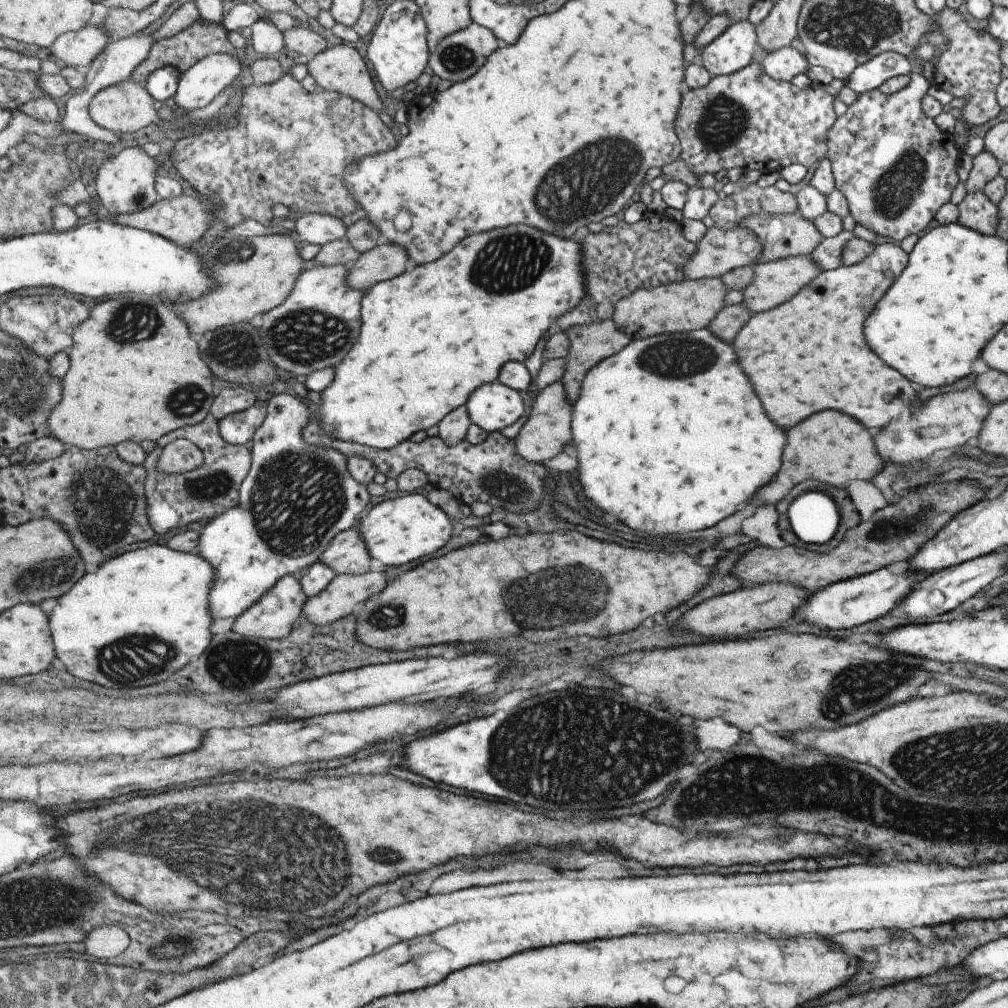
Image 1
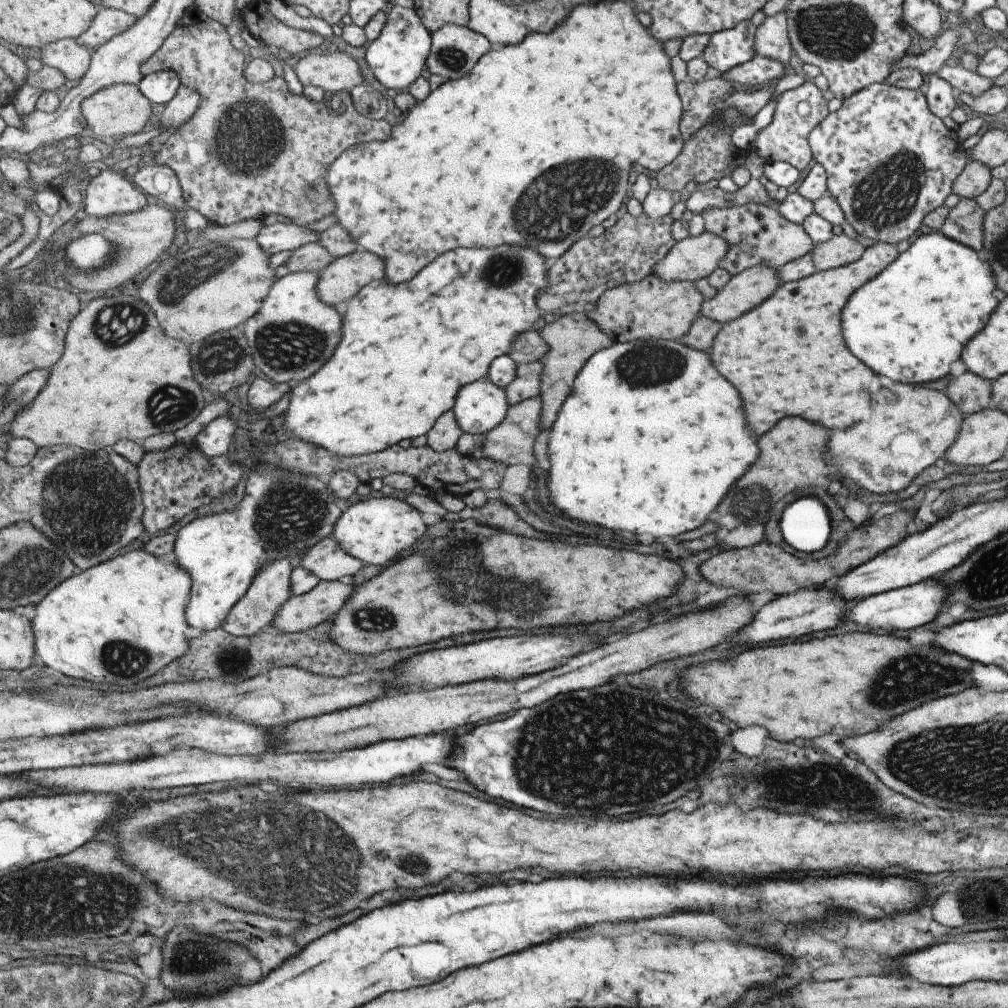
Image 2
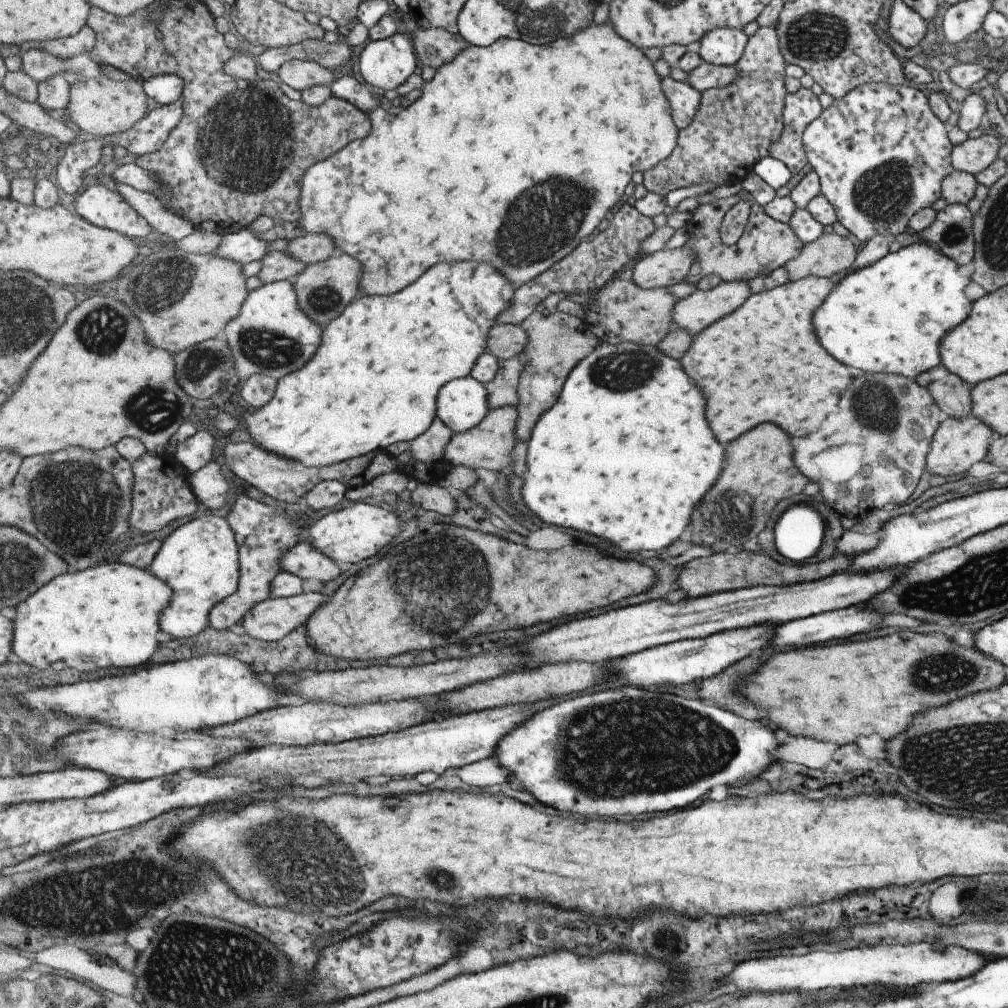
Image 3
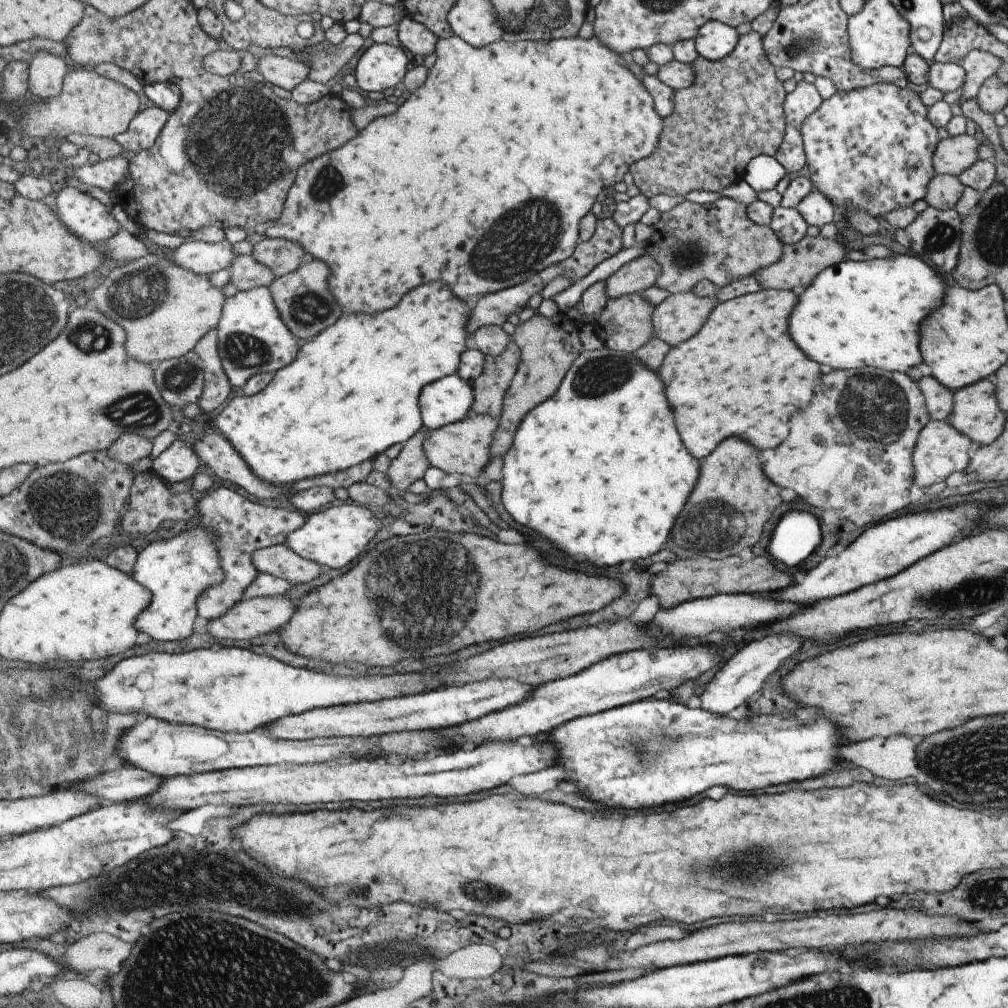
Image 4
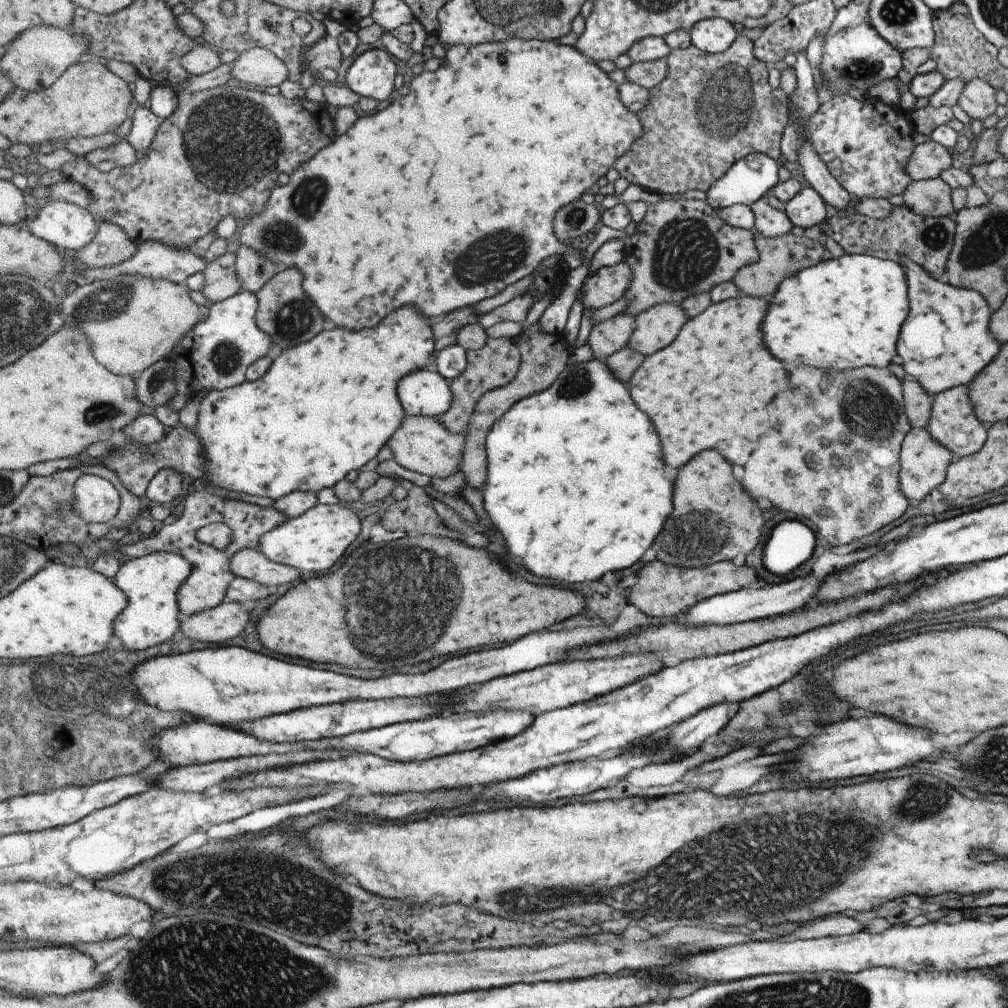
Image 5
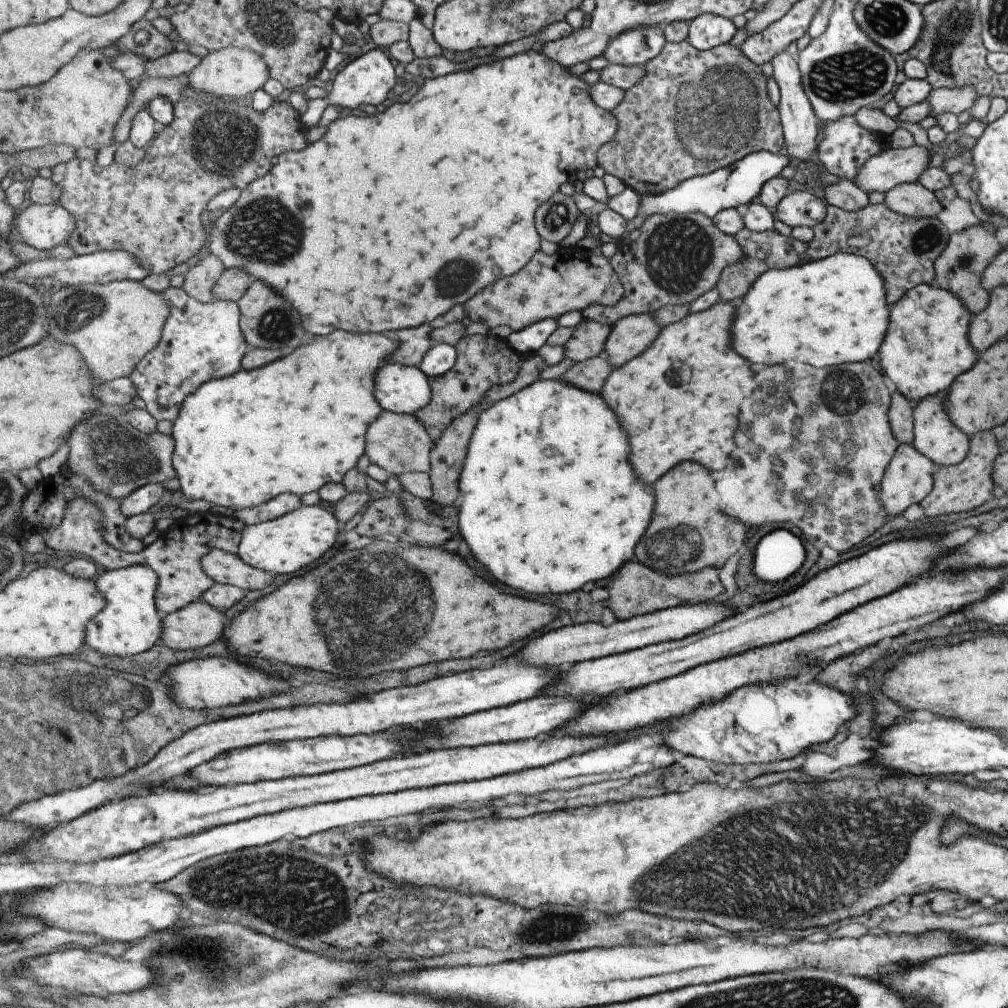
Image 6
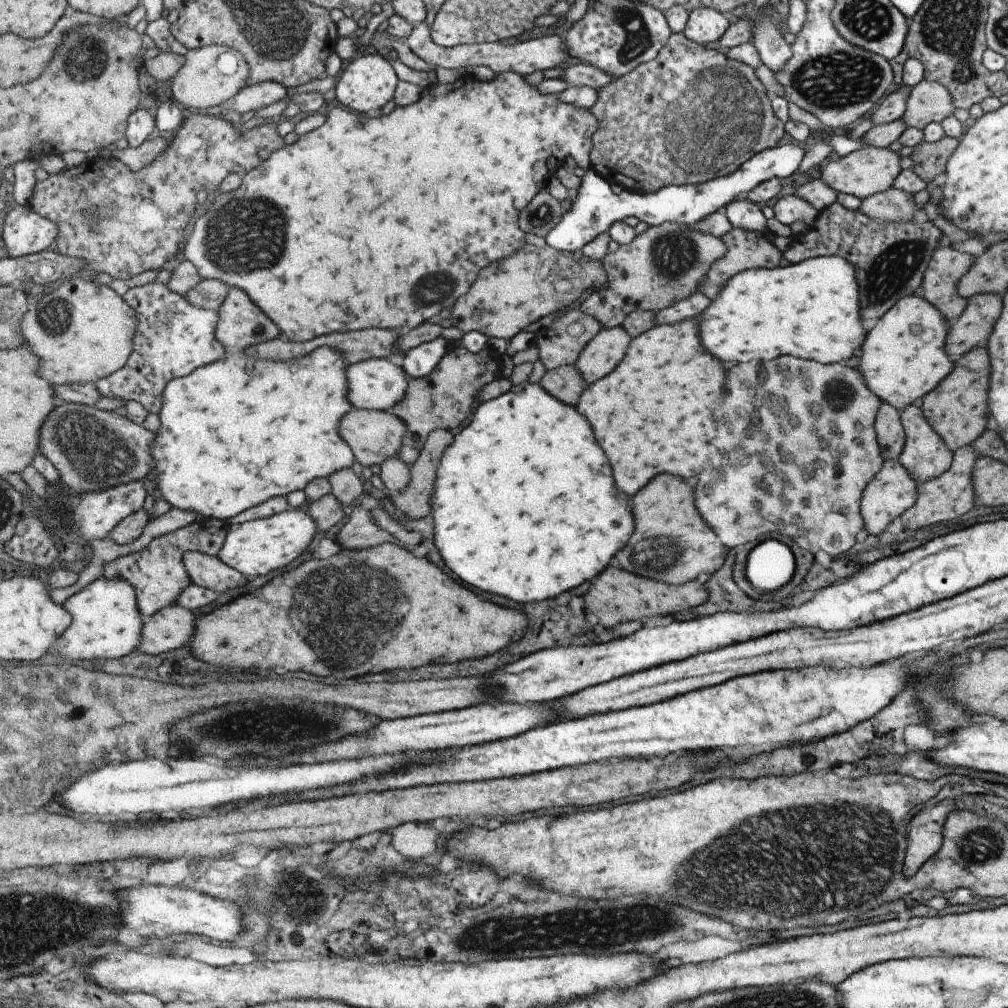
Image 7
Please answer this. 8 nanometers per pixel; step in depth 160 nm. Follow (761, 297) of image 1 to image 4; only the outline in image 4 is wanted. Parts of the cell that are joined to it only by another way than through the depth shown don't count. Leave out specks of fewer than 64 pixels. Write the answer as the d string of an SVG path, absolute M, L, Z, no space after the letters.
M692 290L671 294L651 313L652 336L676 347L703 326L717 303L715 295L700 297Z

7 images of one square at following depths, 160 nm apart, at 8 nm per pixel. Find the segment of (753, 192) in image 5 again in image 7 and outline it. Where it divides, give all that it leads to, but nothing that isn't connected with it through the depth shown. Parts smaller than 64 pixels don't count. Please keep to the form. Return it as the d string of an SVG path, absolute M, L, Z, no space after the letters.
M785 144L763 149L748 158L728 175L719 175L697 185L667 185L652 193L636 193L627 189L613 192L612 185L593 170L586 170L581 178L581 186L577 200L569 211L564 214L562 221L548 234L546 240L549 246L565 252L578 251L590 247L590 244L601 233L605 233L615 221L622 221L627 216L635 216L637 220L648 226L662 222L676 222L693 225L702 218L713 214L717 209L734 201L739 194L747 194L760 182L770 178L783 178L797 171L797 166L804 157L805 146Z

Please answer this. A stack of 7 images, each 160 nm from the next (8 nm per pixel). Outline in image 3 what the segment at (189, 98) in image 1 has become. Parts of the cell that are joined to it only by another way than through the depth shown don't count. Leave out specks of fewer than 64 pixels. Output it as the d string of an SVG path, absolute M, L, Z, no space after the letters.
M184 100L153 109L142 121L129 130L117 133L112 142L140 155L156 153L169 138L170 132L183 120Z

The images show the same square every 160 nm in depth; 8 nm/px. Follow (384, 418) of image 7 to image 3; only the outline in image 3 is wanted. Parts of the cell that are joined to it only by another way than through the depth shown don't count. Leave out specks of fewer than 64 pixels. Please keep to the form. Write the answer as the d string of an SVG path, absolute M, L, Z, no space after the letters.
M506 406L491 409L485 420L474 429L464 433L455 433L446 450L445 461L448 466L466 466L473 470L508 471L513 464L513 452L517 446L519 409L516 406Z

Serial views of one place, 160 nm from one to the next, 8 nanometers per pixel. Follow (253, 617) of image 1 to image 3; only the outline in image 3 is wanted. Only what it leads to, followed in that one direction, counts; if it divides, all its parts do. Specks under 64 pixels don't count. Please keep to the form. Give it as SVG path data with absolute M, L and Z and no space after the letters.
M245 495L238 496L233 502L225 518L235 531L240 550L240 586L235 594L215 605L210 612L210 624L224 631L237 629L255 605L273 598L273 582L283 571L284 554L299 544L299 526L295 526L281 510Z

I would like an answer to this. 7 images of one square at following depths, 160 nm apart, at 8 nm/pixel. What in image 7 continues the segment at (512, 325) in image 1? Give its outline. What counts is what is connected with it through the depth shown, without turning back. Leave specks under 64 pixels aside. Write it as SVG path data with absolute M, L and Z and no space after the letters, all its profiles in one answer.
M325 346L319 354L311 358L299 358L299 362L265 362L248 357L244 351L232 351L222 361L198 368L186 377L171 381L164 392L164 405L159 414L161 428L155 433L156 443L154 457L156 460L157 487L165 500L173 507L195 511L205 518L213 517L228 522L230 518L240 515L251 507L259 506L272 498L285 497L295 490L304 491L315 479L330 479L343 469L350 469L355 464L354 450L340 433L342 420L354 408L348 395L348 366L346 356L341 349Z

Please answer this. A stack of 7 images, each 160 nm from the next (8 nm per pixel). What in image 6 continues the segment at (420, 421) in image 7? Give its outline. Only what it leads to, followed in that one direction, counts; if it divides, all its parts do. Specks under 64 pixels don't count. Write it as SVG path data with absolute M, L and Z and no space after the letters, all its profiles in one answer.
M469 335L455 347L458 352L457 364L442 377L431 379L434 397L417 415L427 427L430 437L437 442L449 425L469 409L479 404L495 385L512 383L522 370L524 357L518 353L507 338L491 335Z

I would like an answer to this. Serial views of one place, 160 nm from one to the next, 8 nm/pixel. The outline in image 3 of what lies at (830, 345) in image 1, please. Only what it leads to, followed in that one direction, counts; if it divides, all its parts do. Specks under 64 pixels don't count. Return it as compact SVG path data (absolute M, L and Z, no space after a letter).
M881 233L866 240L851 266L843 273L835 273L830 277L809 276L796 281L787 281L760 293L751 293L739 308L711 323L693 337L688 349L679 359L680 365L689 374L691 382L703 390L707 400L705 418L715 438L723 446L763 422L773 422L781 426L787 434L799 438L815 432L825 420L825 416L837 410L837 400L827 400L827 398L837 398L853 376L847 372L845 366L835 362L835 358L831 358L819 346L815 331L812 329L812 314L824 298L827 298L832 287L845 275L869 266L889 253L889 241L890 238Z

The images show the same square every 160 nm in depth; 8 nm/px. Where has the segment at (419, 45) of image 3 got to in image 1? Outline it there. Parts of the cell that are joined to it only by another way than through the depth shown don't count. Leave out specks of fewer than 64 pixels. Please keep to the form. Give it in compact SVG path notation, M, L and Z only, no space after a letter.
M472 23L467 29L449 34L443 38L442 42L439 42L439 45L430 54L429 71L451 83L464 82L481 70L481 66L489 61L489 58L497 52L501 44L497 36L493 34L493 30Z

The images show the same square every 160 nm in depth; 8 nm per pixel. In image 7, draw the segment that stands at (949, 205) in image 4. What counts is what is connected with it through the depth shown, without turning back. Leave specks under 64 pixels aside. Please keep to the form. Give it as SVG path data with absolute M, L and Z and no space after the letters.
M889 187L886 191L872 194L861 200L859 210L869 218L885 222L911 221L915 210L911 193Z

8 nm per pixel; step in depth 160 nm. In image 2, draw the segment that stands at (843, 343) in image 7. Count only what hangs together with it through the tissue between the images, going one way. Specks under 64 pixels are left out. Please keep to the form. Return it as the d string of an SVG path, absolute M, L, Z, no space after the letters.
M939 231L921 234L891 264L847 296L839 312L841 338L855 358L869 366L875 375L908 384L937 380L948 374L949 364L959 359L963 346L987 324L998 302L993 296L995 289L995 278L982 255Z

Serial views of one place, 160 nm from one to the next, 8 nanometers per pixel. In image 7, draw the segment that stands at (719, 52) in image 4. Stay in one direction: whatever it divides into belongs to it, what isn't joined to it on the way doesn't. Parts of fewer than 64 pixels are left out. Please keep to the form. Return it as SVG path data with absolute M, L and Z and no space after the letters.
M711 7L696 8L688 14L682 33L690 41L703 45L717 41L729 25L719 11Z

